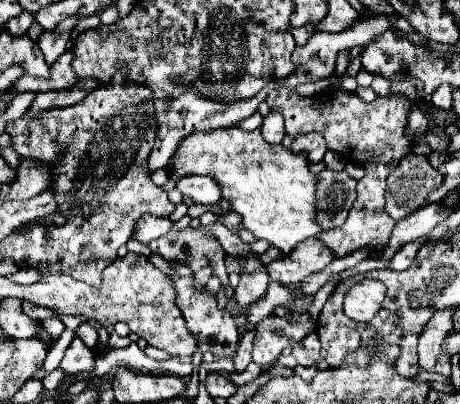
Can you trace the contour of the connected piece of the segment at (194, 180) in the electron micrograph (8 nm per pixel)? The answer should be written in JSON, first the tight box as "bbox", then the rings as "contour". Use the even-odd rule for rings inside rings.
{"bbox":[177,175,221,203],"contour":[[[189,175],[189,179],[181,179],[177,183],[177,189],[183,195],[193,197],[195,203],[199,203],[197,199],[211,199],[211,203],[221,199],[221,187],[217,187],[217,183],[213,183],[213,179],[201,177],[201,175]]]}

